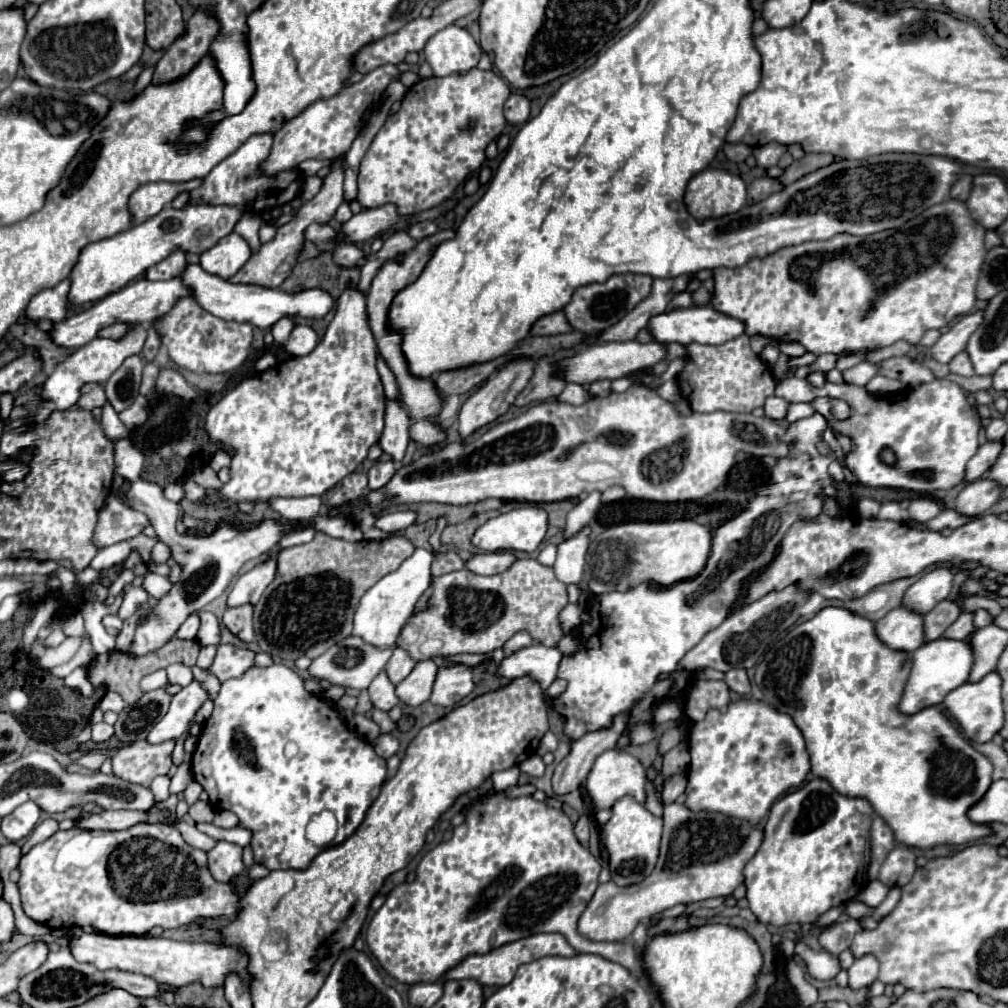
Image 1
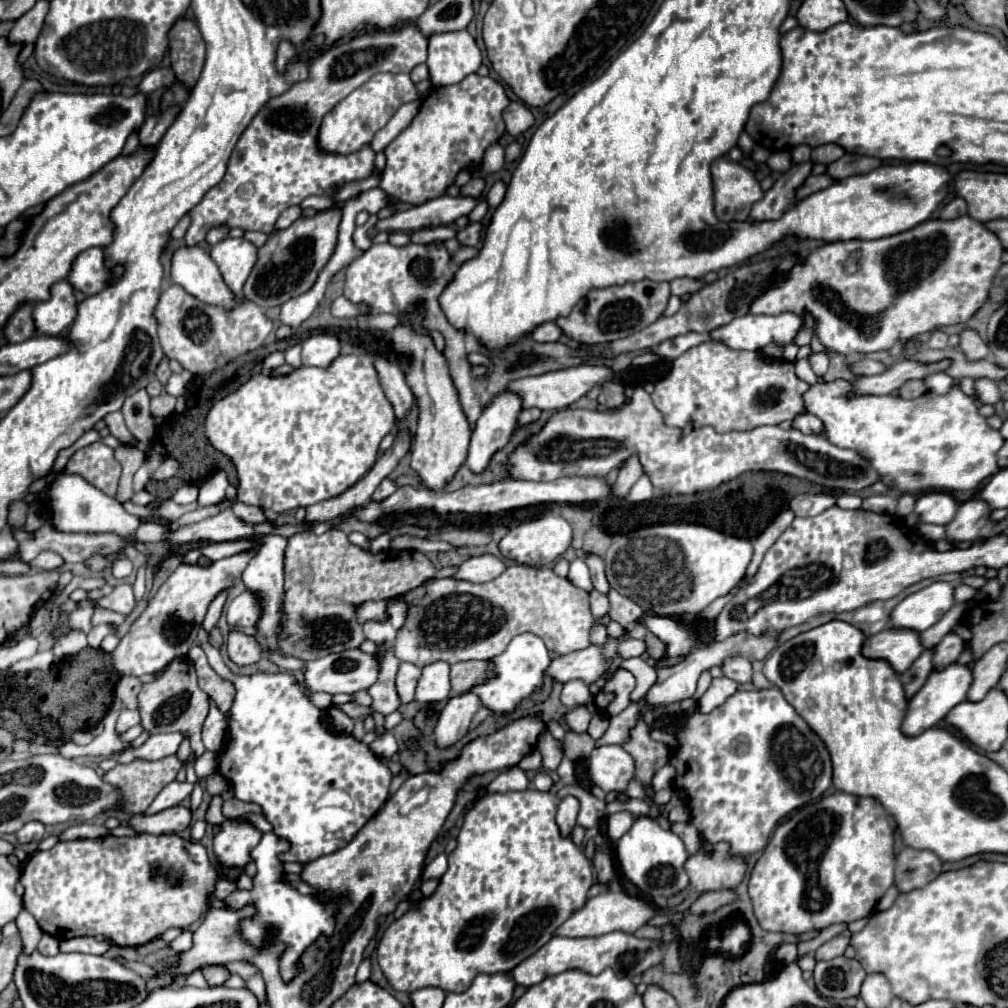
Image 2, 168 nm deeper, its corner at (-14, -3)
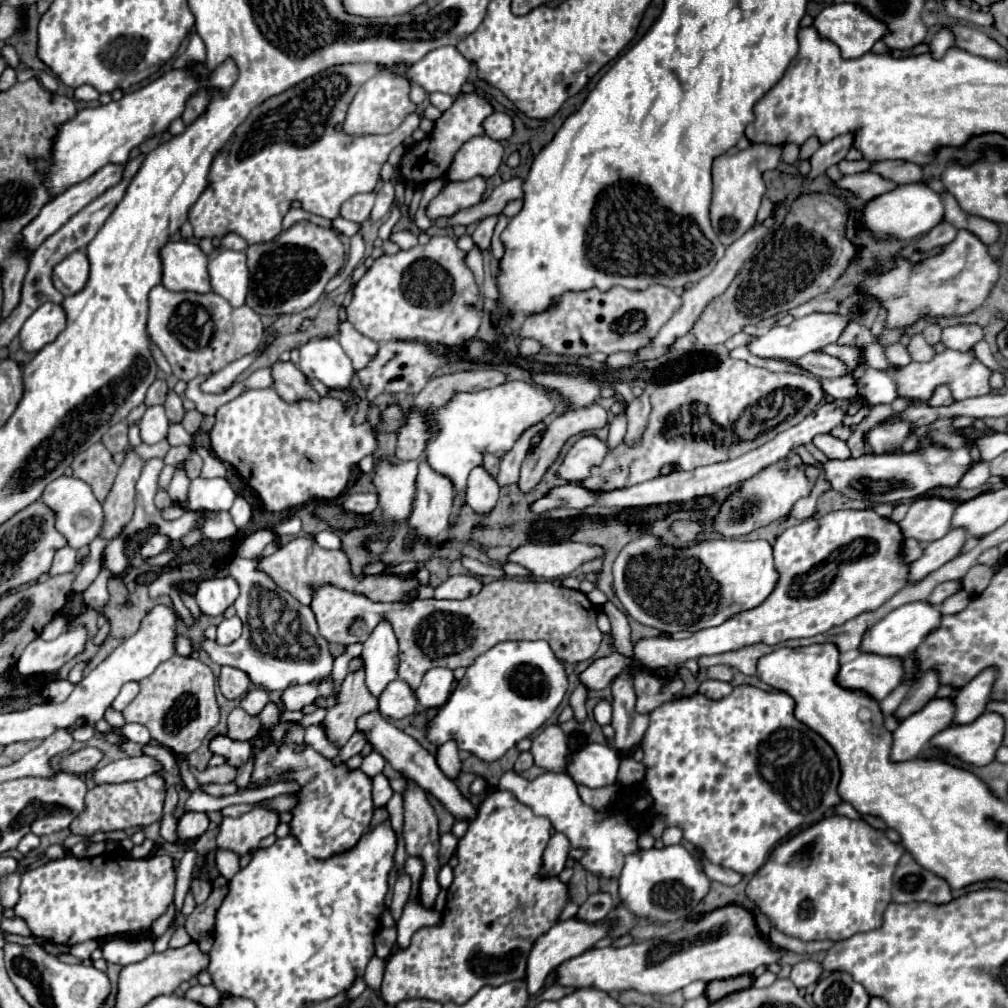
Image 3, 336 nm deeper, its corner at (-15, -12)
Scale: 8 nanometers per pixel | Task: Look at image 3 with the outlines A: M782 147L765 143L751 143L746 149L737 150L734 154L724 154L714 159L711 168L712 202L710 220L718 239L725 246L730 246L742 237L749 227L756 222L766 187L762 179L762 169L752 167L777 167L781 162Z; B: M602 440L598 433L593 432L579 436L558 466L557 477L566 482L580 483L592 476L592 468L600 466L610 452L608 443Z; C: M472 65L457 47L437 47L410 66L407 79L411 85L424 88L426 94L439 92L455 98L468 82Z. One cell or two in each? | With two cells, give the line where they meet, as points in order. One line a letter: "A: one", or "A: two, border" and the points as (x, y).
A: one
B: one
C: one

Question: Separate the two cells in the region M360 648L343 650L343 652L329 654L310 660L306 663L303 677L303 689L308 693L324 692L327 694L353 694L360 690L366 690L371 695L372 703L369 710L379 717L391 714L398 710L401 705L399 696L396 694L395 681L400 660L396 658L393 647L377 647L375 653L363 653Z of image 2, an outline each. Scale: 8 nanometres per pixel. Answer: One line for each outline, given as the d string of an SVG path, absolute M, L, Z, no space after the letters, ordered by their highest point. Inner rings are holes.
M360 648L343 650L343 652L329 654L310 660L306 663L303 677L303 689L308 693L324 692L327 694L353 694L360 690L367 690L374 684L379 673L379 664L377 656L371 653L363 653Z
M377 647L375 656L379 664L379 673L374 684L369 686L366 692L371 695L372 703L369 710L379 717L391 714L398 710L401 705L399 696L396 694L395 681L400 660L396 658L393 647Z

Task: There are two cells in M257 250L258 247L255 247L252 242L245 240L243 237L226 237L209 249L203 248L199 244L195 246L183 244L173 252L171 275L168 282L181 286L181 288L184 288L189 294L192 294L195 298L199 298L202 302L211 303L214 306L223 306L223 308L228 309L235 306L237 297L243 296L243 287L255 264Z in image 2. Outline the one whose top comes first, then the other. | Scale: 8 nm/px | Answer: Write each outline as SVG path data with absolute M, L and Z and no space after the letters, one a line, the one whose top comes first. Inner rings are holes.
M226 237L209 248L211 259L217 264L227 288L237 297L243 296L243 287L256 261L258 247L245 238Z
M199 244L179 246L171 258L168 282L181 286L202 302L228 309L235 306L237 296L225 285L223 275L208 251Z

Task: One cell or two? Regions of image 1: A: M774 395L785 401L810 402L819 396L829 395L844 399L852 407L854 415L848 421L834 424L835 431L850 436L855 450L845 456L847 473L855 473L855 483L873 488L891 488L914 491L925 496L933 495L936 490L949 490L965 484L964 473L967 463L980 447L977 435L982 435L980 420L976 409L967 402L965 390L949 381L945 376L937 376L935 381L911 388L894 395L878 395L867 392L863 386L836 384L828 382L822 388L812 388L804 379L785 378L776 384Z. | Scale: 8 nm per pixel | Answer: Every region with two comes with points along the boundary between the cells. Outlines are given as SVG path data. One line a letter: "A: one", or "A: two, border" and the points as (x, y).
A: one

